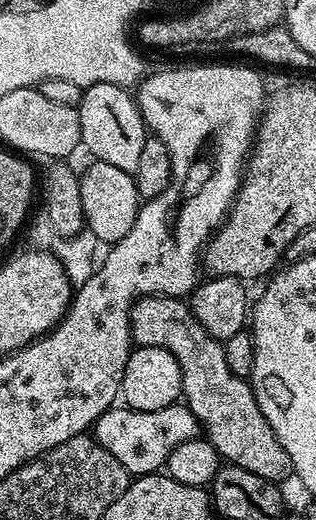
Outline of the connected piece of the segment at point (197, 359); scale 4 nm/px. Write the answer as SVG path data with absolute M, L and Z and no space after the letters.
M142 296L128 311L128 325L133 345L141 348L170 350L180 367L180 390L203 435L218 450L221 461L242 466L258 478L281 482L293 475L292 463L282 450L282 442L270 430L262 414L252 385L230 366L226 366L224 345L196 323L191 307L179 296Z

